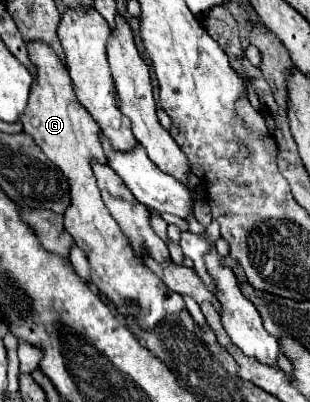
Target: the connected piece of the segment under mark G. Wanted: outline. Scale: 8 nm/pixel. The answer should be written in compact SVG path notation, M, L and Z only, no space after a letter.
M28 44L30 60L34 60L38 68L38 78L32 82L28 106L20 116L20 122L24 124L24 132L34 138L34 142L42 148L42 152L68 176L70 180L70 198L72 204L64 212L64 226L68 234L74 238L74 244L84 250L88 256L90 268L92 268L92 284L106 294L106 298L116 308L138 308L138 326L142 330L154 330L166 316L180 314L186 310L186 304L182 296L176 292L170 292L162 280L150 272L148 266L144 266L142 260L138 260L126 240L122 236L122 230L118 228L118 222L110 216L110 210L106 208L94 172L90 168L90 158L106 162L106 154L102 150L100 142L100 128L96 120L86 112L86 108L76 100L72 80L68 76L66 66L46 48L46 44Z

